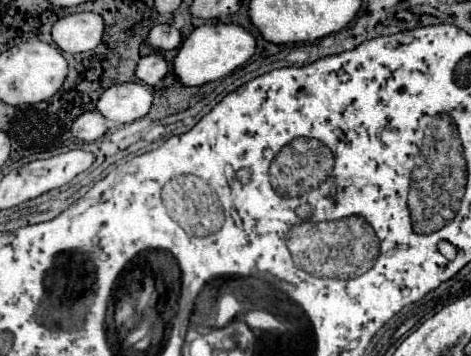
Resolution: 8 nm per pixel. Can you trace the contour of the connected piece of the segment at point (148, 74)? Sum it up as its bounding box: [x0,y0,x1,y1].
[135,53,167,85]

